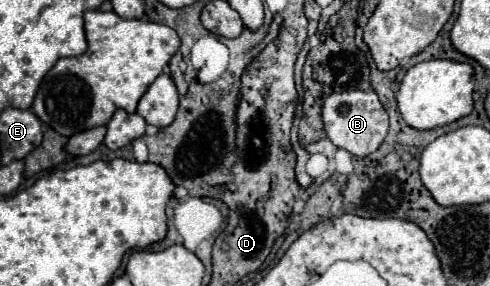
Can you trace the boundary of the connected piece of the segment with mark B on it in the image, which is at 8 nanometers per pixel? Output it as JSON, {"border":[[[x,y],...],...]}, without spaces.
{"border":[[[346,90],[330,94],[322,106],[322,120],[328,138],[338,148],[352,152],[358,158],[366,158],[368,154],[376,152],[388,134],[388,114],[374,92]]]}

